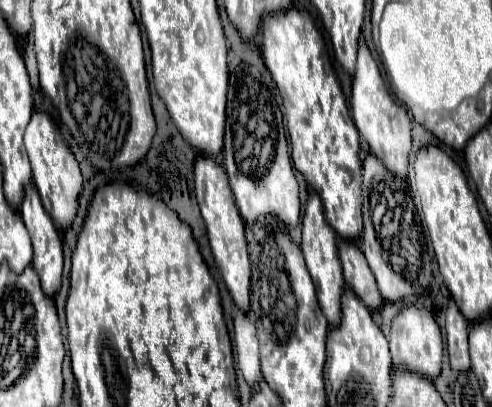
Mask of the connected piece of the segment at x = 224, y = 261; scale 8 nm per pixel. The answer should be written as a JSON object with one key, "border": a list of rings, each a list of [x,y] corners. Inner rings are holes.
{"border":[[[198,157],[194,165],[194,193],[198,207],[202,211],[208,241],[212,247],[214,261],[222,273],[222,279],[236,303],[236,307],[244,313],[250,309],[250,259],[248,259],[248,245],[244,239],[244,223],[238,215],[234,195],[230,191],[230,183],[226,179],[226,171],[220,163],[212,157]]]}

